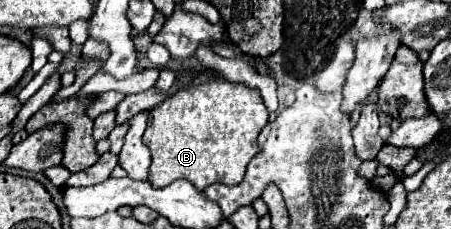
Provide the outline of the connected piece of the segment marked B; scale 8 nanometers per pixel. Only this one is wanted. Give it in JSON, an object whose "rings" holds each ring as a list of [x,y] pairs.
{"rings":[[[217,80],[177,90],[149,112],[149,126],[143,134],[143,142],[151,150],[151,184],[163,188],[185,178],[197,190],[203,190],[215,182],[241,182],[247,162],[259,150],[257,134],[267,124],[267,118],[269,114],[259,90],[243,84]]]}

